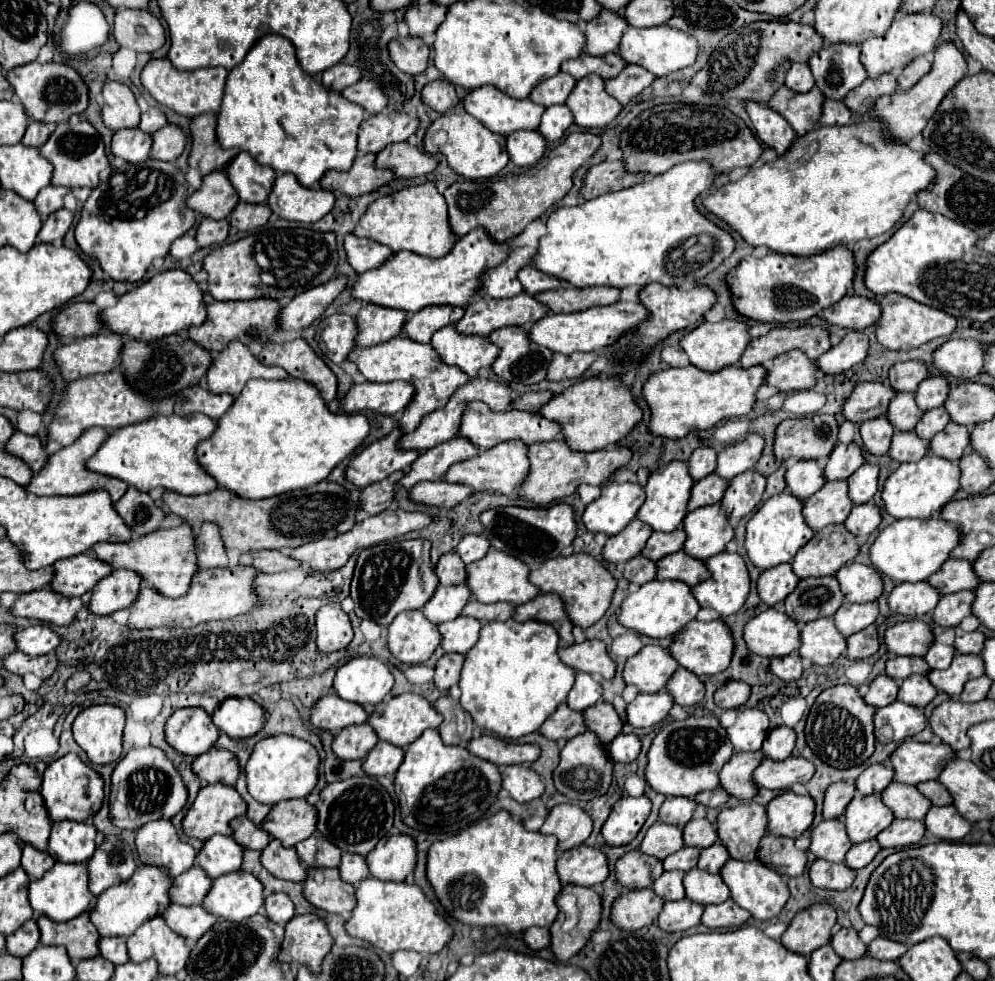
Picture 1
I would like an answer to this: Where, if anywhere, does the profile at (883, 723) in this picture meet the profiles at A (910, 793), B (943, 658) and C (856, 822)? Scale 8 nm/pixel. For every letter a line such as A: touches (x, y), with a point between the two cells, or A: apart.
A: apart
B: apart
C: apart

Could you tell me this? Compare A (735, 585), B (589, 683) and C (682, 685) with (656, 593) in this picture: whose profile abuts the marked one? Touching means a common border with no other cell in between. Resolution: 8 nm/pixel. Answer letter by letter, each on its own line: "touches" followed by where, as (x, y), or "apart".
A: touches (695, 597)
B: apart
C: apart

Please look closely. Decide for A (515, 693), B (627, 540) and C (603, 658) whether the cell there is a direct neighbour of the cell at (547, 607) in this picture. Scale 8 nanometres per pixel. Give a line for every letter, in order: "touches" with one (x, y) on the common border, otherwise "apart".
A: touches (542, 621)
B: apart
C: touches (567, 645)

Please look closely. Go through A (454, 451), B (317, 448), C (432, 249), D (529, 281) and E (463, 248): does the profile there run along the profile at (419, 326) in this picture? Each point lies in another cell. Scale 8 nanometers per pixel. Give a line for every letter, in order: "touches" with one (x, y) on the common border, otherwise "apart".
A: apart
B: apart
C: apart
D: apart
E: touches (436, 306)

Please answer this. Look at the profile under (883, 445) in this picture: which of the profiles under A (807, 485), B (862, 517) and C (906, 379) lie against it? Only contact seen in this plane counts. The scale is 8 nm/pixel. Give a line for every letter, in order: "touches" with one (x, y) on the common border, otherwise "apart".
A: apart
B: apart
C: apart

